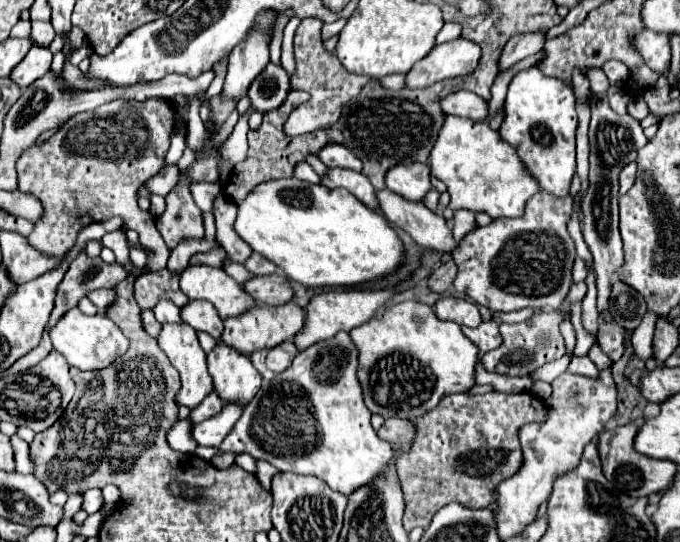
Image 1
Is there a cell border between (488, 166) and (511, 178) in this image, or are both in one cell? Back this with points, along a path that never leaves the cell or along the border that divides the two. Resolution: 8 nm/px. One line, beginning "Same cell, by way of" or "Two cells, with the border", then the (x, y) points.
Same cell, by way of (500, 170)

